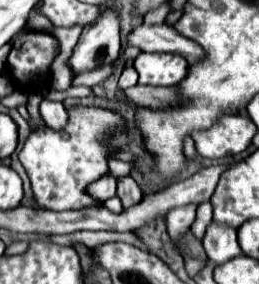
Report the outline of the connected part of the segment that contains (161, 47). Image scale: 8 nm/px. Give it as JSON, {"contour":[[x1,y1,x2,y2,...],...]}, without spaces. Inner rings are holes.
{"contour":[[139,24,135,28,135,32,129,34,127,42,129,42,129,46,141,48,143,52,169,52,169,54,179,54,189,64,197,64,205,56,203,48,197,42,181,36,175,28,171,28,167,24,159,24,159,26]]}

